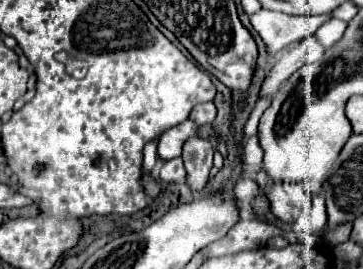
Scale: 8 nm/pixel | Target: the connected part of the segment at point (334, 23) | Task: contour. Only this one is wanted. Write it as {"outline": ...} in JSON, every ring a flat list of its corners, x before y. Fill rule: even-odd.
{"outline":[[329,19,329,21,325,21,325,23,317,29,315,37,319,39,319,43,321,43,323,47,331,47,333,43,337,43,337,41,341,39,341,35,343,35,343,31,345,31,345,27,347,27,347,23,345,23,345,21]]}

